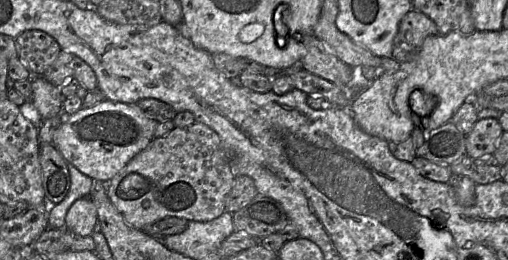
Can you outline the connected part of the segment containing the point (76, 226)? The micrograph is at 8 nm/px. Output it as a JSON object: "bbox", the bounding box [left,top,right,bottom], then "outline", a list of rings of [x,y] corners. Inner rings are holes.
{"bbox":[65,197,98,236],"outline":[[[89,197],[75,201],[65,217],[65,228],[80,236],[91,236],[97,229],[98,213]]]}

